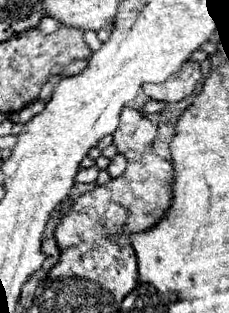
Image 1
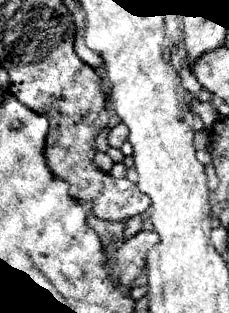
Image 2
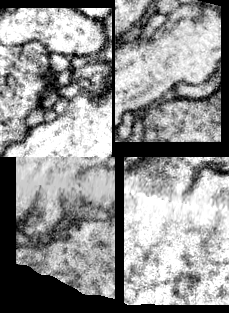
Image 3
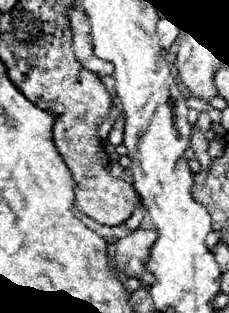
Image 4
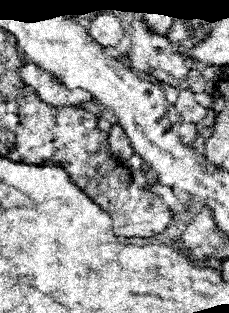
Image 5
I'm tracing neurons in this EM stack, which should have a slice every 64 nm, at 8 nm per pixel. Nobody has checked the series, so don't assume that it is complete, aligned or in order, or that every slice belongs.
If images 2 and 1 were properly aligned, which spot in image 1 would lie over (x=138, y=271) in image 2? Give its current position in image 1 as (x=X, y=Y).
(x=178, y=74)

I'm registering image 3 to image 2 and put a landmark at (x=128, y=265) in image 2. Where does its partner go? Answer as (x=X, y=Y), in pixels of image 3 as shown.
(x=44, y=226)

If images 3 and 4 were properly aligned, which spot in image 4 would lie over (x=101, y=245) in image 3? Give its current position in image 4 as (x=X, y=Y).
(x=67, y=241)

